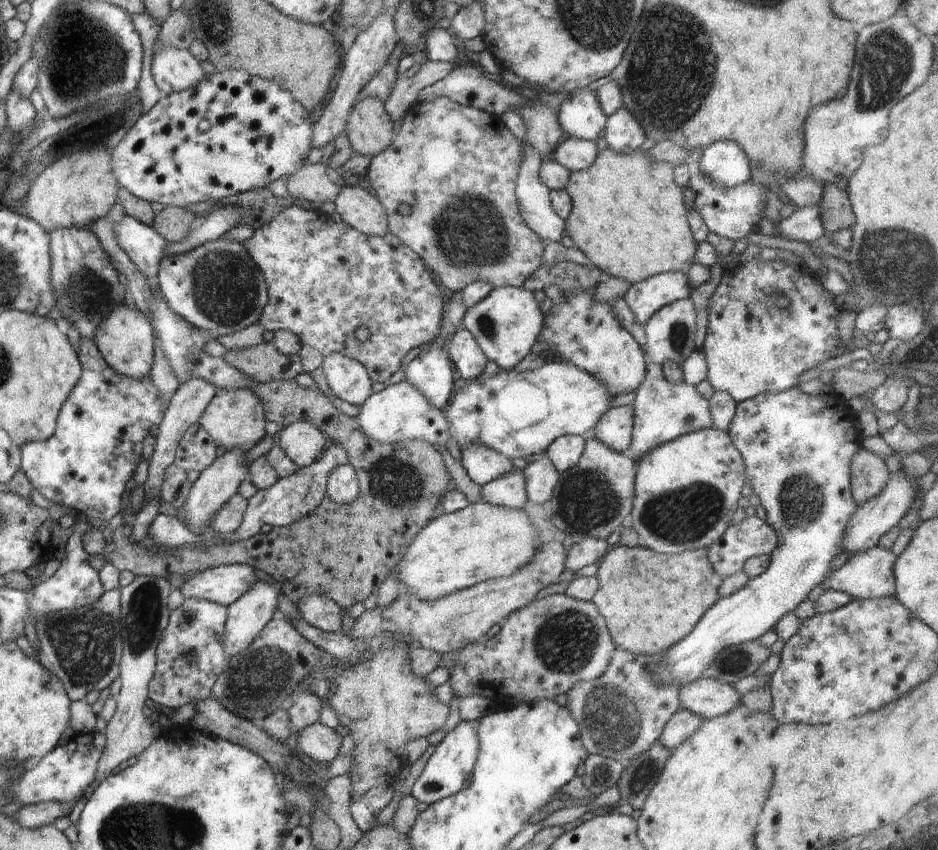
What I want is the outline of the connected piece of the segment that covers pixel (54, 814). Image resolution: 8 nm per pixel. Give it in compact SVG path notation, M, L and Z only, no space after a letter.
M58 801L24 805L18 812L18 822L26 828L36 828L42 824L54 824L59 817L69 816L74 806L75 804Z

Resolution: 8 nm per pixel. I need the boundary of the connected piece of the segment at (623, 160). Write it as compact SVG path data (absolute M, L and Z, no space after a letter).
M606 147L597 154L590 168L571 171L565 191L572 201L572 212L565 220L565 232L575 241L588 264L604 274L624 278L633 285L651 276L677 271L687 267L697 249L684 205L683 189L675 181L674 165L667 161L654 161L647 151L638 149L630 154Z

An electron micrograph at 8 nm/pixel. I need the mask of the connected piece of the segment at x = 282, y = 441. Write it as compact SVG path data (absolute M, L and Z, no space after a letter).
M306 420L290 423L280 431L278 444L298 469L320 460L330 444L326 434Z

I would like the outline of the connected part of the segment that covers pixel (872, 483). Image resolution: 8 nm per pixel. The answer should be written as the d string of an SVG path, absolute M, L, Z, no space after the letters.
M861 443L851 460L851 495L857 506L878 496L890 475L885 460Z

